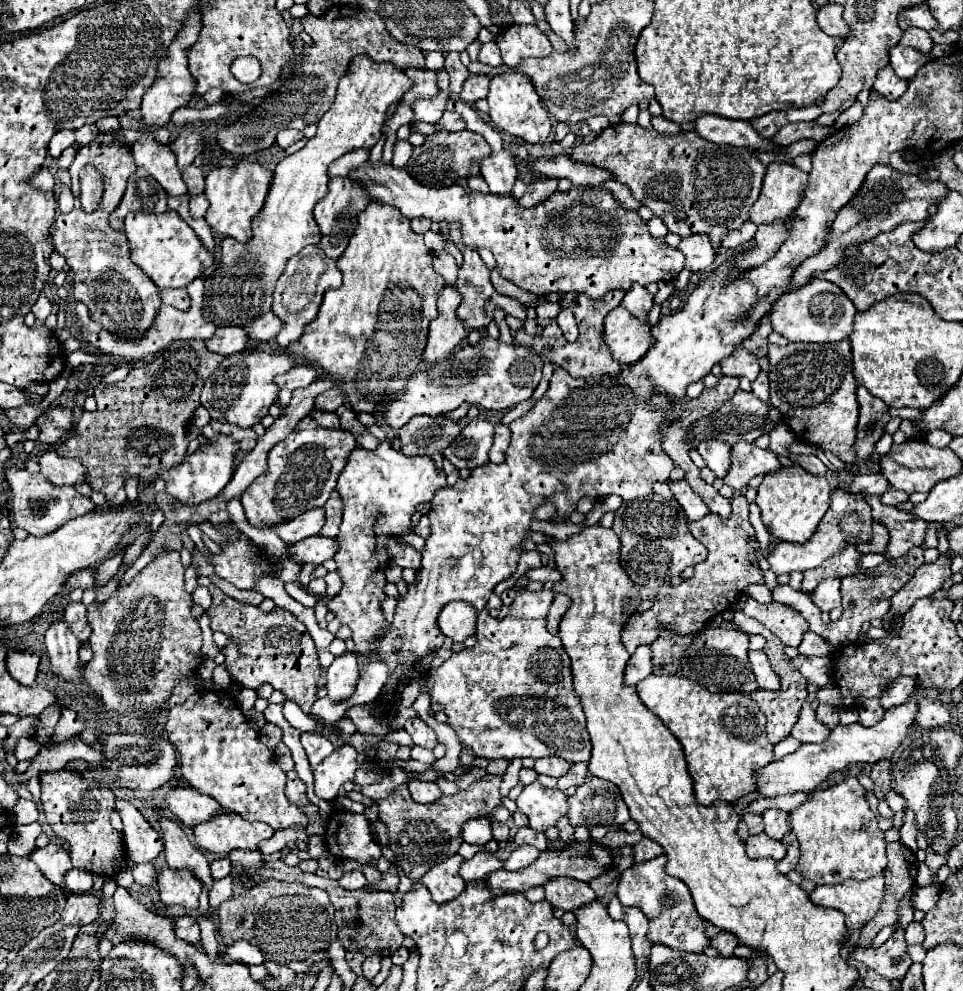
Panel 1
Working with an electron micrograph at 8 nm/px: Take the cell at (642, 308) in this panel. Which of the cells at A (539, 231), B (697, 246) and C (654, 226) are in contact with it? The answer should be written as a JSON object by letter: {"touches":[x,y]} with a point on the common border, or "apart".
{"A":{"touches":[635,283]},"B":"apart","C":"apart"}

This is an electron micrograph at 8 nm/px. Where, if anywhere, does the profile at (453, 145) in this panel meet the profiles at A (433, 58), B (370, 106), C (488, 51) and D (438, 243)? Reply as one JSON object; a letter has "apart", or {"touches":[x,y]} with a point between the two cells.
{"A":"apart","B":"apart","C":"apart","D":"apart"}

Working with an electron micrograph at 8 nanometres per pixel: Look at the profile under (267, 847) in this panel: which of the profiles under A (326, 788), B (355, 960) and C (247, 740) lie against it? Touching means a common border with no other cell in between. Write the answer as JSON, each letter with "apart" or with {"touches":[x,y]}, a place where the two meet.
{"A":"apart","B":"apart","C":{"touches":[292,826]}}

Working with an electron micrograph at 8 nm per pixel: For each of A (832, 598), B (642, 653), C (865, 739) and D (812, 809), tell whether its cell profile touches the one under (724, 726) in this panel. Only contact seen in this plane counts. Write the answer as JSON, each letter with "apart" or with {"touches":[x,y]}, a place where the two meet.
{"A":"apart","B":{"touches":[643,679]},"C":{"touches":[754,776]},"D":"apart"}

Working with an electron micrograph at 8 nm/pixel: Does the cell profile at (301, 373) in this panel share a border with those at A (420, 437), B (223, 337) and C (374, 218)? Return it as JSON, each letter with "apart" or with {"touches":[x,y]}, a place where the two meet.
{"A":"apart","B":"apart","C":{"touches":[311,366]}}

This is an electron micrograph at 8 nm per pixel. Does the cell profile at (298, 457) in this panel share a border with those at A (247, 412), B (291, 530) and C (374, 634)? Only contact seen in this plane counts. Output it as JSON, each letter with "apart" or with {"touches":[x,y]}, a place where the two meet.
{"A":"apart","B":{"touches":[293,517]},"C":{"touches":[342,468]}}

